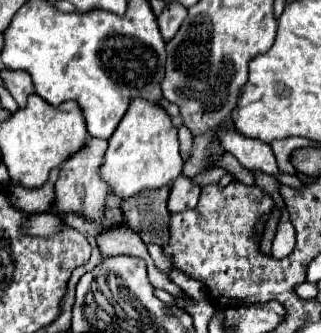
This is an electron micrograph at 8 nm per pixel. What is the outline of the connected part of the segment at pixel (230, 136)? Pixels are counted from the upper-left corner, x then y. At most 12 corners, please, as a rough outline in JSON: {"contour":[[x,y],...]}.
{"contour":[[218,126],[226,152],[252,170],[262,170],[278,182],[300,186],[300,180],[282,174],[268,144],[238,136]]}

